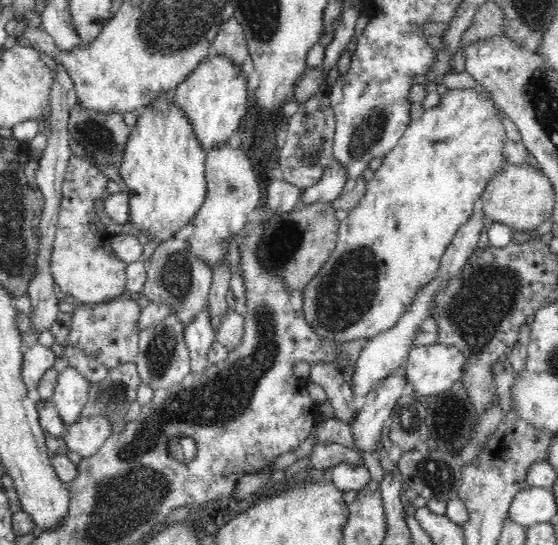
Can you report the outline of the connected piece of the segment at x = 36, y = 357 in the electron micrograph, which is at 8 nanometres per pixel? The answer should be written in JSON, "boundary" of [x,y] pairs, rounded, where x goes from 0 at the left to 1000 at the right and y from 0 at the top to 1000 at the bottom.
{"boundary":[[[72,629],[52,639],[43,650],[38,686],[50,725],[65,738],[72,730],[68,721],[70,703],[75,699],[79,686],[97,673],[100,657],[93,639],[82,639]]]}

